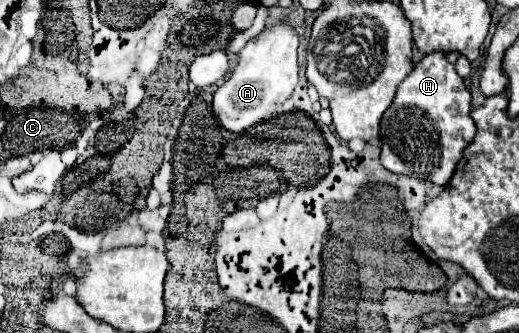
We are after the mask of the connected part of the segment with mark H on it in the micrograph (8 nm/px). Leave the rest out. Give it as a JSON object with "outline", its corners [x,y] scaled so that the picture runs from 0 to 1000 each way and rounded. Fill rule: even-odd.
{"outline":[[[821,165],[798,195],[782,243],[771,249],[759,309],[736,351],[736,495],[755,520],[805,532],[855,562],[875,526],[894,441],[906,435],[917,399],[913,357],[906,351],[906,309],[909,285],[859,165]]]}

